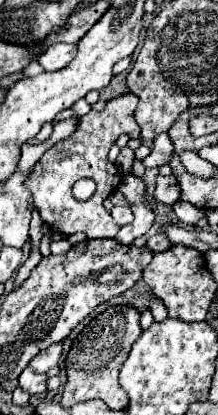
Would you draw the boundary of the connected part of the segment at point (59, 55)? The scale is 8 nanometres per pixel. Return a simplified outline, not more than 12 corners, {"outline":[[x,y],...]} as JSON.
{"outline":[[55,44],[39,64],[45,72],[65,68],[77,54],[77,44]]}

